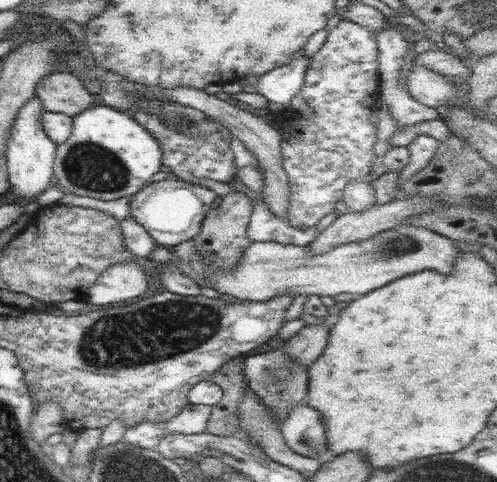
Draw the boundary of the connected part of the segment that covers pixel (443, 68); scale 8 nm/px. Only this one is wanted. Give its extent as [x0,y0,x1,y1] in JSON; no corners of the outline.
[412,50,472,77]

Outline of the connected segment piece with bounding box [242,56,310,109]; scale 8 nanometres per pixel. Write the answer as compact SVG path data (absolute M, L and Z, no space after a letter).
M302 56L280 68L274 66L274 69L260 76L258 84L243 85L243 92L264 96L274 108L287 108L294 96L301 96L308 63L310 58Z

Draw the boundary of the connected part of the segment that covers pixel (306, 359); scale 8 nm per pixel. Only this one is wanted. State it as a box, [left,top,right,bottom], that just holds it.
[284,321,332,368]

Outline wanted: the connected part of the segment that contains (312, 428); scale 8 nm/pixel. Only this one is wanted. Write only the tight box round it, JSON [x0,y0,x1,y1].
[280,400,328,458]

